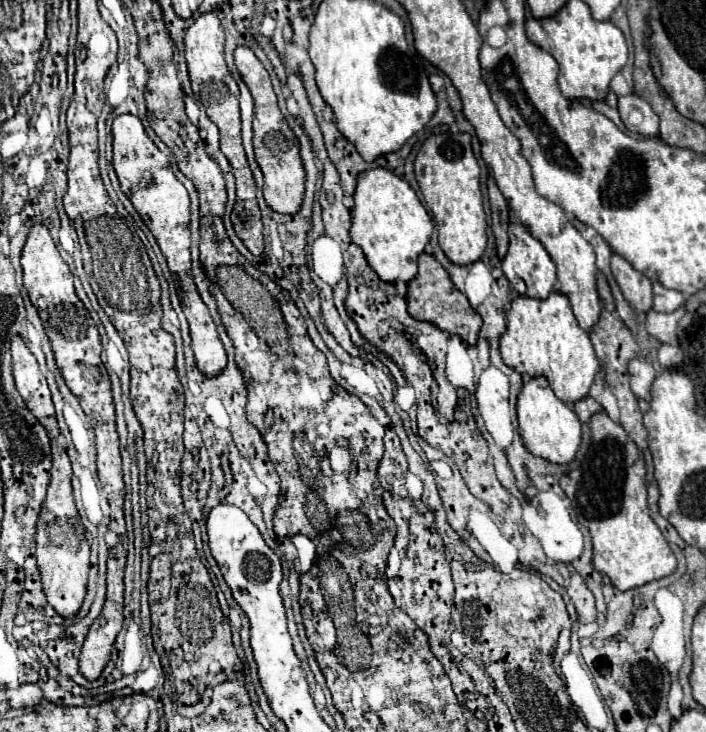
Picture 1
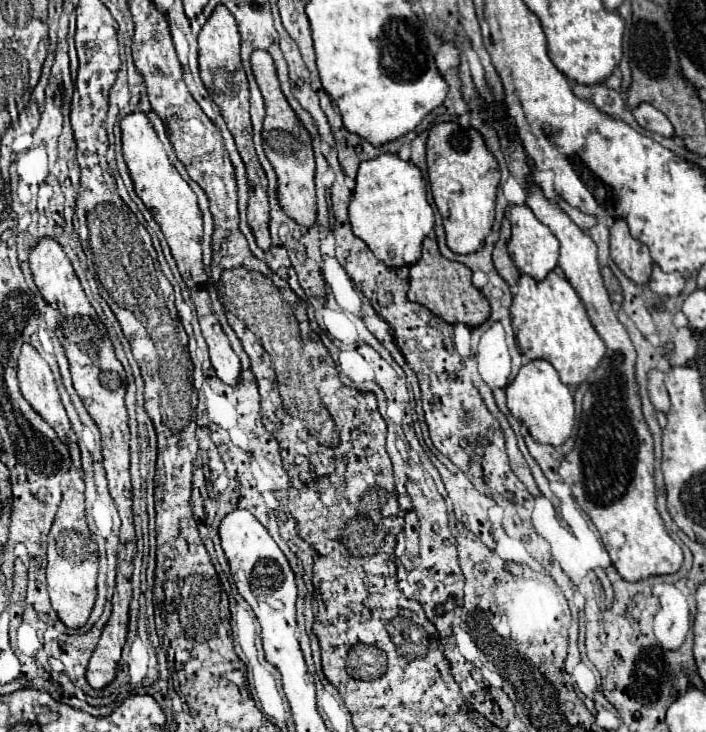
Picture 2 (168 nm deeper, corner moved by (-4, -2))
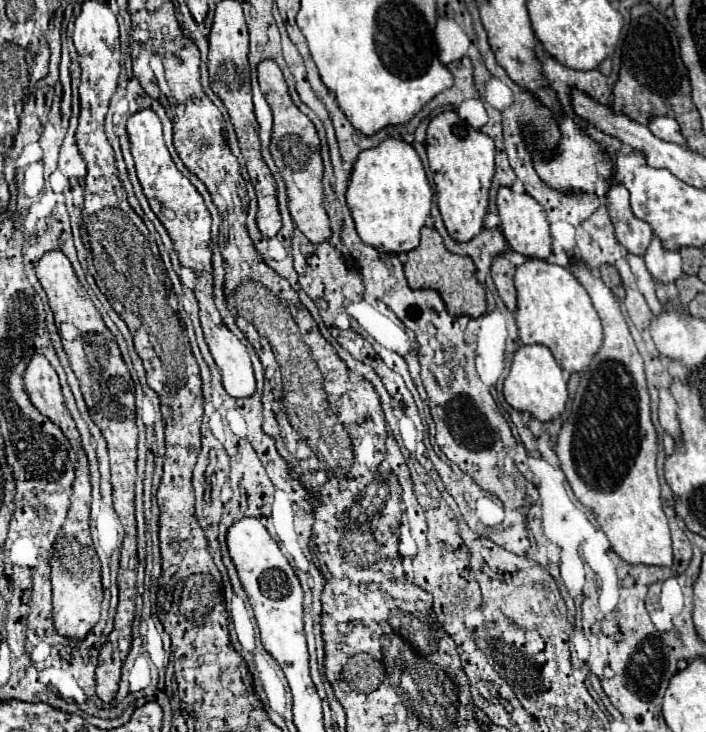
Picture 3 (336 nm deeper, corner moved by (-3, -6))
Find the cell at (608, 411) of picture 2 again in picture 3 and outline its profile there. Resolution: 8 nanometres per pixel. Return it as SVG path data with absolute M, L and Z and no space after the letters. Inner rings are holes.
M580 259L570 261L572 275L588 291L604 329L604 345L582 373L572 411L562 425L556 455L576 499L592 509L612 551L628 565L674 565L672 541L660 501L656 475L656 431L650 421L642 357L628 331L626 319L612 291L594 277Z

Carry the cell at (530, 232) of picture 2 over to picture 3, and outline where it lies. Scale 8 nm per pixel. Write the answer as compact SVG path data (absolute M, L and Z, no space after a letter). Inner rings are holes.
M502 187L498 191L498 215L500 215L500 221L502 221L502 233L508 241L508 245L524 255L526 259L542 259L546 261L552 253L552 237L550 237L550 229L548 229L548 221L546 221L546 213L542 209L542 205L538 201L534 201L528 193L514 193L512 189L508 187Z

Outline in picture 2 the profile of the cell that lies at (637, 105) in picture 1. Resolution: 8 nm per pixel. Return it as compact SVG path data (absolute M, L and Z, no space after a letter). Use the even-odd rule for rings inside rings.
M641 103L641 105L633 111L633 117L635 117L635 121L637 121L643 129L647 129L647 131L655 131L655 133L659 133L659 135L663 135L663 137L675 137L675 129L673 129L671 121L669 121L659 109L655 109L655 107L649 105L649 103Z

